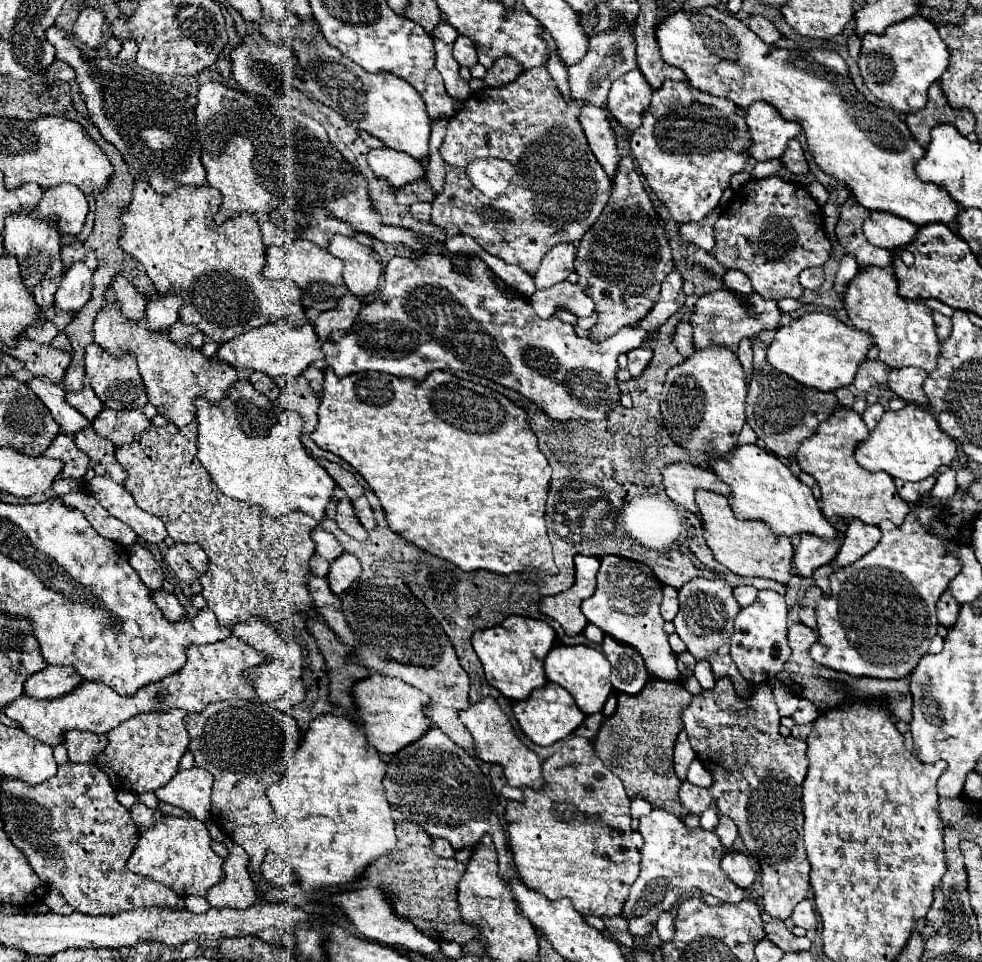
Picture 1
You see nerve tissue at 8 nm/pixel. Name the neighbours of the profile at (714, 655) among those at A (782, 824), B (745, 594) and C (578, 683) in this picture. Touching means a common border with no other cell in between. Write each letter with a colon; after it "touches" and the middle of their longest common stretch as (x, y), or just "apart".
A: touches (735, 686)
B: touches (736, 598)
C: apart

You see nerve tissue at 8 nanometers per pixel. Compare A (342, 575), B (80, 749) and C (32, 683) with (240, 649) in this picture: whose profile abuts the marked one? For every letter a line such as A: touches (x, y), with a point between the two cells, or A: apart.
A: apart
B: touches (81, 730)
C: touches (51, 699)

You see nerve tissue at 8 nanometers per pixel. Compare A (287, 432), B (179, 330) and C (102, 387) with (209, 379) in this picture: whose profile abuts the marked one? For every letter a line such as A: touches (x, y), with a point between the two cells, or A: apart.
A: touches (211, 401)
B: touches (179, 344)
C: touches (136, 364)

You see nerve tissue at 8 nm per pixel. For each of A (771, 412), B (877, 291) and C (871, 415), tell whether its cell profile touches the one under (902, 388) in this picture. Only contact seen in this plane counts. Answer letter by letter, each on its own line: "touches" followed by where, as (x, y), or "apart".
A: apart
B: touches (911, 366)
C: apart

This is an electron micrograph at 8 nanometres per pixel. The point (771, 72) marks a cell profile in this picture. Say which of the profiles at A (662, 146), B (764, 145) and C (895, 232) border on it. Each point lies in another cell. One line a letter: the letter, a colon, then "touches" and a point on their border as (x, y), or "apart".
A: touches (711, 94)
B: touches (778, 111)
C: touches (896, 214)

